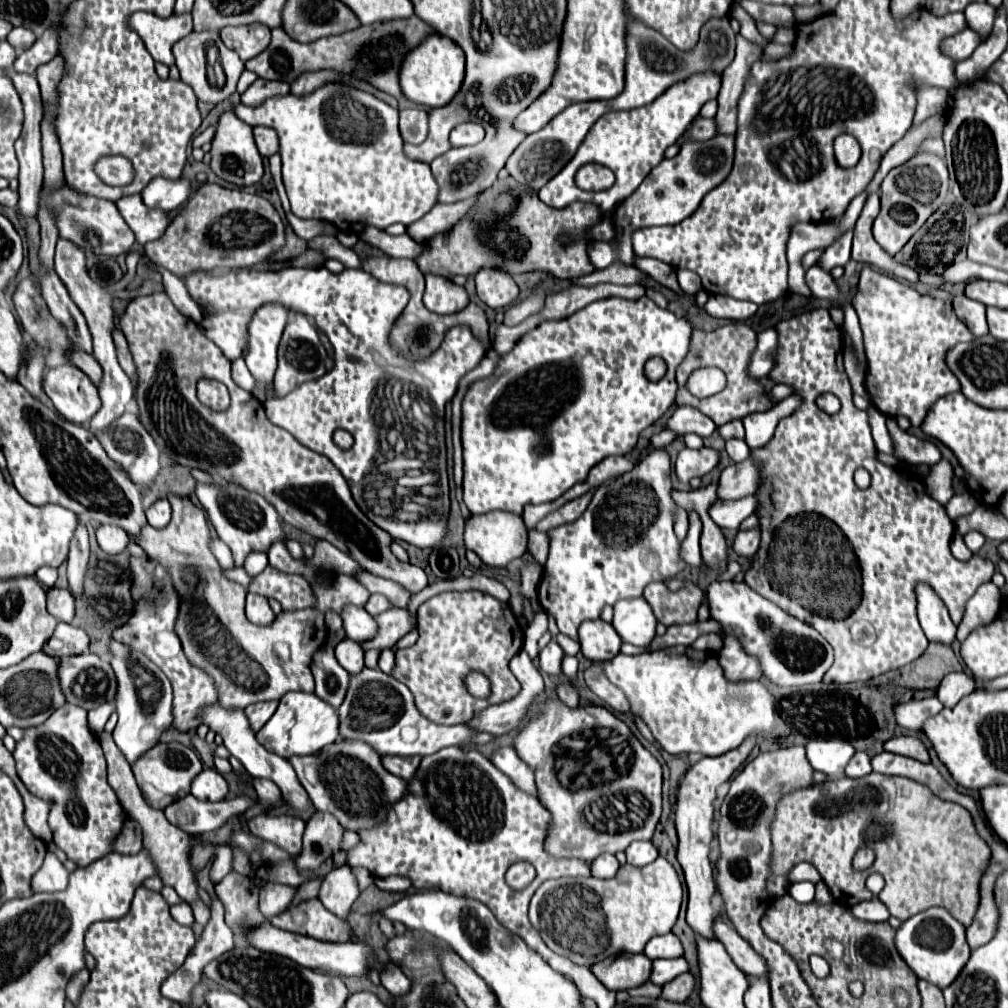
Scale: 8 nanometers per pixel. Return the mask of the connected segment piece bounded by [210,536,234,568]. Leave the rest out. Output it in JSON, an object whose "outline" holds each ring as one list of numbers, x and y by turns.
{"outline":[[218,536,212,538,210,548,214,550,214,556,218,558,218,562,222,562,224,568,234,568,234,556,232,556,232,550,230,550]]}

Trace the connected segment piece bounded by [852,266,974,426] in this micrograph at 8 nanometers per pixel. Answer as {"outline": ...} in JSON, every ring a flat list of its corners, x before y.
{"outline":[[868,266,860,274,852,304,864,334,868,360,864,384,874,406,882,414,906,416,912,426,920,426,938,398,960,390,958,378,946,364,946,354,958,342,972,342,974,334,958,320,950,302,918,294,912,286,874,272]]}

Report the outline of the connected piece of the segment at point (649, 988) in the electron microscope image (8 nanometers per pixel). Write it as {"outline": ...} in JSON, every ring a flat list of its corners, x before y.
{"outline":[[646,982,646,984,642,984,640,988,632,988,628,994,630,996,650,996,650,998,658,998,662,992,660,992,662,988,660,986,656,986,654,982]]}

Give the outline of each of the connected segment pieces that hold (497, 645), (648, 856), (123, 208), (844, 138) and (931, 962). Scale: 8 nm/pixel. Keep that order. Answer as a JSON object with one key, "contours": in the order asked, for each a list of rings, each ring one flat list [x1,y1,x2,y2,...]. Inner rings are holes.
{"contours":[[[480,590,436,594,418,608,418,632,420,632,420,638,414,646,396,650,396,668,394,668,392,676,410,688,418,710,422,714,426,714,426,718,430,718,432,722,464,724,464,722,470,722,478,712,486,710,488,706,502,704,502,702,514,698,514,694,518,694,520,686,518,686,516,676,508,668,508,662,512,656,518,654,518,650,522,650,520,636,524,634,524,630,506,602,500,602,490,594,482,594],[470,670,480,670,490,678,492,692,486,700,480,700,480,698,474,698,468,694,468,690,464,686,464,676]],[[632,842,626,848,626,858,632,866,646,866,658,858,658,850,652,842]],[[140,194,120,198,116,202,116,206,118,206,118,212,122,214,122,218,126,220,126,224,134,230,136,242,140,246,146,246,148,242,160,238,170,224,170,218,168,218,170,212,162,210,162,214,160,214,158,210,148,208,142,202]],[[842,134,834,140,834,153,838,164,844,168,853,167,861,157,860,146,850,134]],[[928,908,928,910,924,910,924,912,916,914,914,918,906,920,906,922,898,928,898,932,896,932,896,946,898,946,898,952,902,954,902,958,906,960,906,964,914,970,914,974,916,974,918,978,926,980,926,982,932,982,932,984,938,986,938,988,950,986,950,984,958,978,960,970,966,966,966,962,968,962,968,958,970,958,970,946,968,946,968,942,966,942,966,928,964,928,954,916,950,916,950,912,948,912,946,908],[922,920,942,920,942,922,952,930,952,944,950,944,948,950,936,952,936,950,932,950,932,948,922,946,922,942,920,942,920,938,918,938,918,928,922,926]]]}

